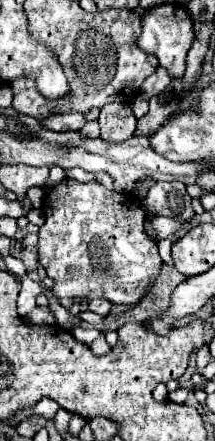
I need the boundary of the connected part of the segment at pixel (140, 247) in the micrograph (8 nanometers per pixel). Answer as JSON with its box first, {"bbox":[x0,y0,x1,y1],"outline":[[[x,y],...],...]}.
{"bbox":[39,178,163,306],"outline":[[[65,178],[45,194],[45,226],[39,230],[39,264],[43,264],[49,278],[55,280],[55,298],[107,298],[111,304],[137,306],[145,290],[157,284],[163,262],[157,244],[145,234],[145,212],[133,194],[119,194],[107,190],[99,182],[77,182]]]}

